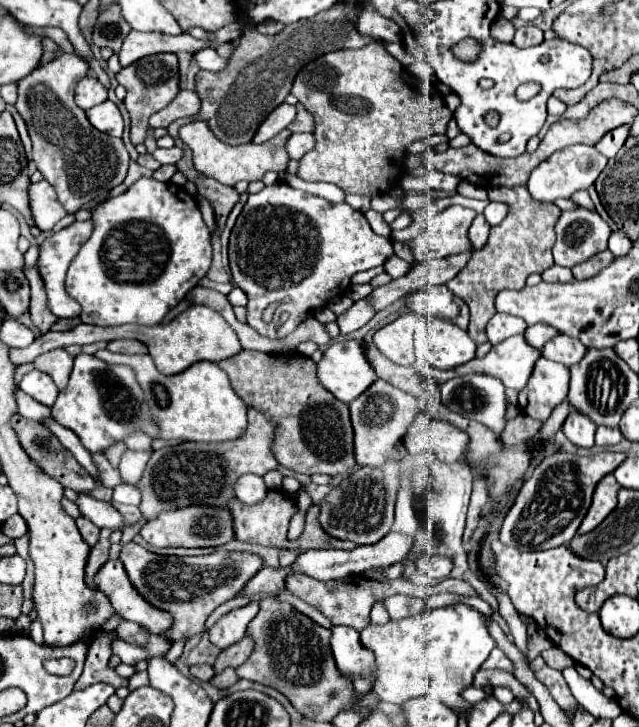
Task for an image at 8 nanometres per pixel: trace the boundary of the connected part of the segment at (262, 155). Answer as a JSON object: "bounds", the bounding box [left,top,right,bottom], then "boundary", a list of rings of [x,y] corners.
{"bounds":[180,104,314,186],"boundary":[[[296,104],[298,108],[298,114],[288,126],[288,130],[282,130],[280,134],[276,134],[272,140],[264,142],[264,144],[242,144],[242,146],[228,146],[220,140],[216,140],[216,136],[210,132],[208,124],[196,120],[196,122],[190,122],[186,126],[180,128],[180,138],[184,144],[190,146],[192,150],[192,158],[194,158],[194,168],[204,174],[204,176],[210,176],[226,186],[234,186],[236,182],[240,180],[246,180],[246,182],[252,182],[252,180],[260,180],[264,172],[268,170],[274,170],[274,172],[280,172],[280,170],[286,170],[286,160],[288,160],[288,154],[286,154],[286,140],[291,133],[313,133],[314,132],[314,118],[312,114],[302,106],[302,104]]]}

